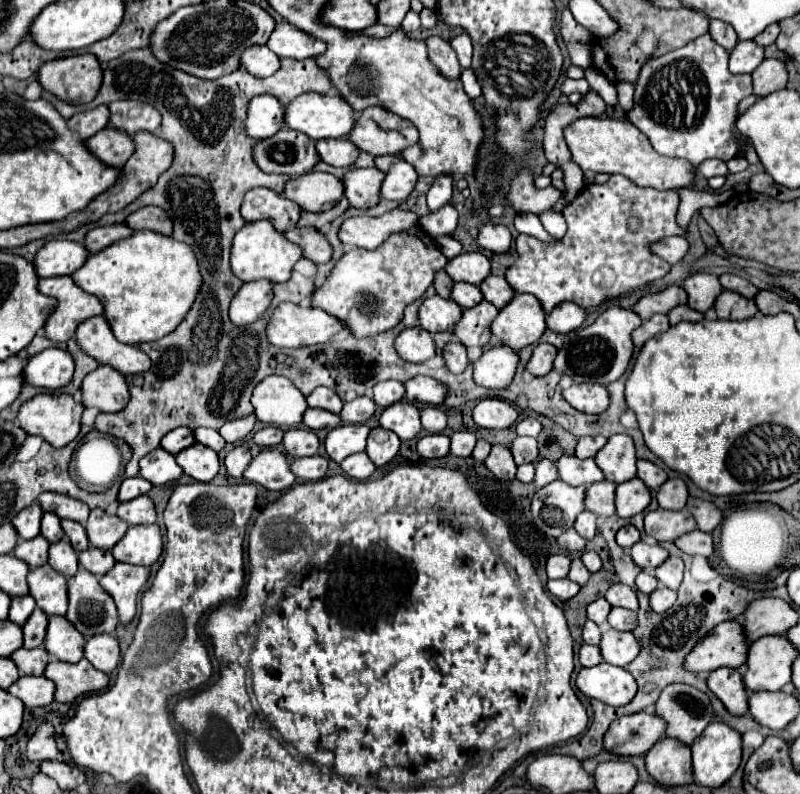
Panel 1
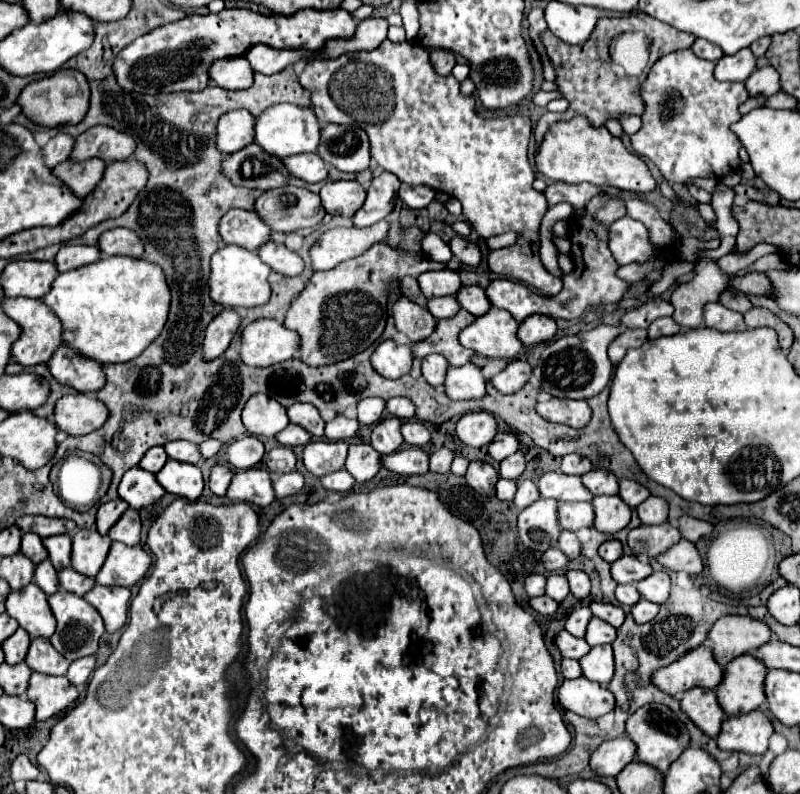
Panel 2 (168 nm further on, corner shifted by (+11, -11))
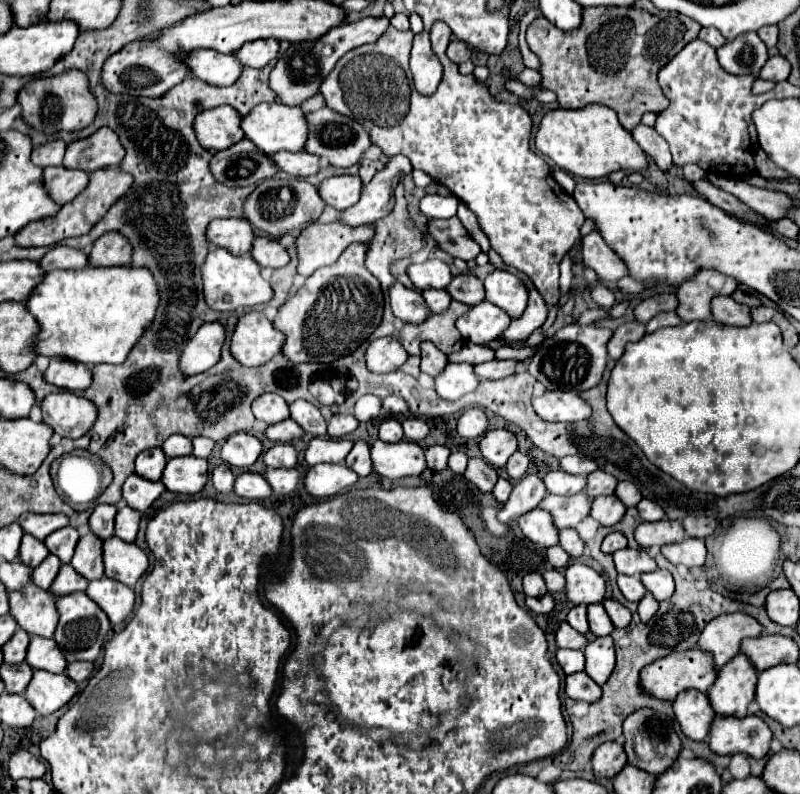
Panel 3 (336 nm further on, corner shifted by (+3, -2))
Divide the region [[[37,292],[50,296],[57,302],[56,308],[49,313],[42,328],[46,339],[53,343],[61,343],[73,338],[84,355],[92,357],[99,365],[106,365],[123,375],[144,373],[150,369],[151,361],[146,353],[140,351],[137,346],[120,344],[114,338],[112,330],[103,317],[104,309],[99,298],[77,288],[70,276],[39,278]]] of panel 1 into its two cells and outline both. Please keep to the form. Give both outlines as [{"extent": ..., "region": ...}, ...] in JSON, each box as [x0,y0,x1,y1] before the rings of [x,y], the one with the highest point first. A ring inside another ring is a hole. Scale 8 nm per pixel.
[{"extent":[37,276,104,343],"region":[[[70,276],[39,278],[37,292],[57,302],[42,328],[46,339],[53,343],[69,341],[80,323],[104,314],[99,298],[77,288]]]},{"extent":[73,315,151,375],"region":[[[103,315],[90,317],[78,325],[73,340],[84,355],[123,375],[148,371],[151,361],[137,346],[120,344]]]}]

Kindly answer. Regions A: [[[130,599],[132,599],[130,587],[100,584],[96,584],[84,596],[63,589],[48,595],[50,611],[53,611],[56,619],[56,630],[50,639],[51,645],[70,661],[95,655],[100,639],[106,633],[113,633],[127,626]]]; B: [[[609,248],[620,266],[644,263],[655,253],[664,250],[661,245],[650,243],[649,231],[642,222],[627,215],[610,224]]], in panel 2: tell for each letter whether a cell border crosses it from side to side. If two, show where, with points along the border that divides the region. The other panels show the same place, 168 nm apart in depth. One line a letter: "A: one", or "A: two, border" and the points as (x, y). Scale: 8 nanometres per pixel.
A: two, border (82, 598), (99, 614), (103, 620), (106, 632)
B: one

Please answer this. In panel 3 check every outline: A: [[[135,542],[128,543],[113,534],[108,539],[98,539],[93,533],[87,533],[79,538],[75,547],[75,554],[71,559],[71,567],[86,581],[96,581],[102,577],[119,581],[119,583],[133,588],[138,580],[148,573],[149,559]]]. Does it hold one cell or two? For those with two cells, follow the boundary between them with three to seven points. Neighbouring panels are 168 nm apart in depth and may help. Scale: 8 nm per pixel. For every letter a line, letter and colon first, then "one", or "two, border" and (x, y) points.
A: two, border (103, 540), (101, 548), (104, 576)

